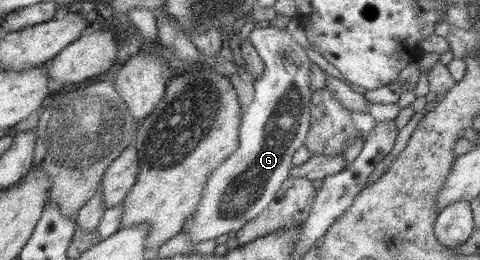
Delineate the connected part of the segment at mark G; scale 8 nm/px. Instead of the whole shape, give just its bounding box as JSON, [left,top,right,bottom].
[182,24,312,243]

